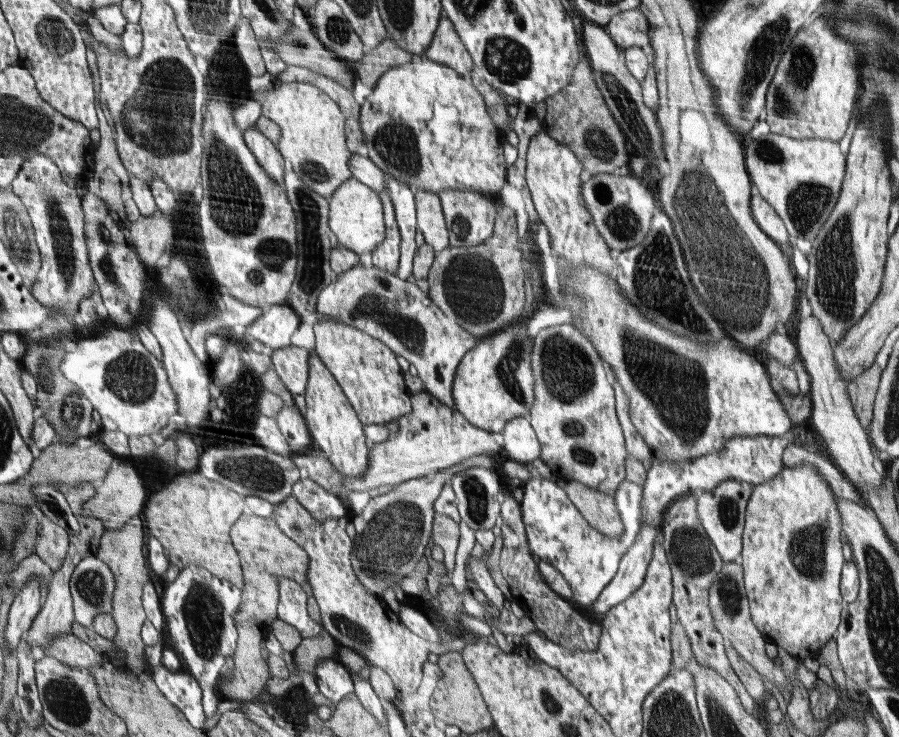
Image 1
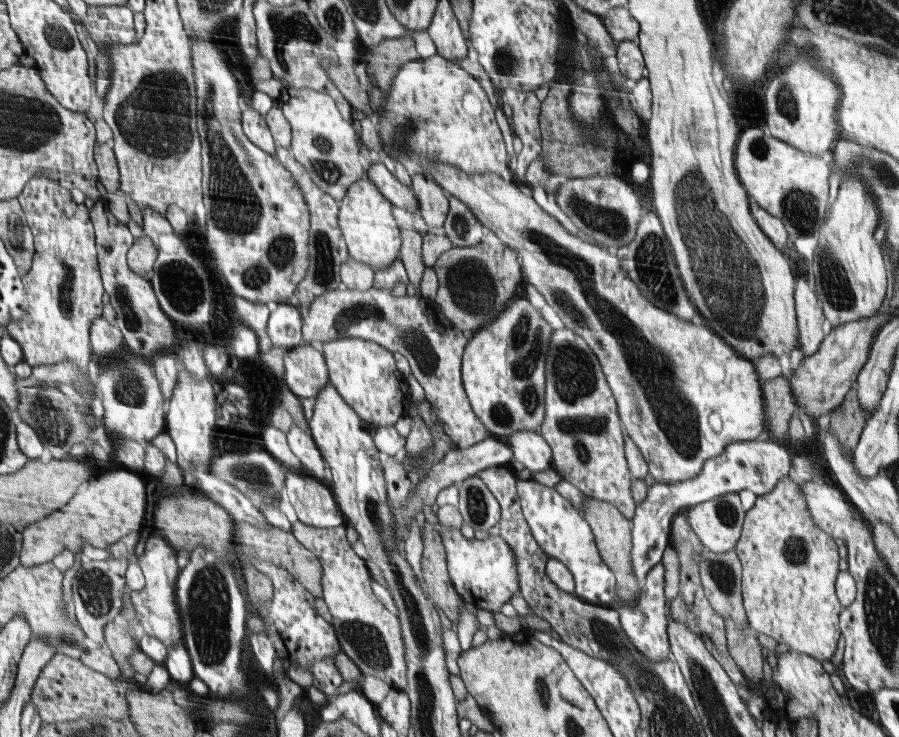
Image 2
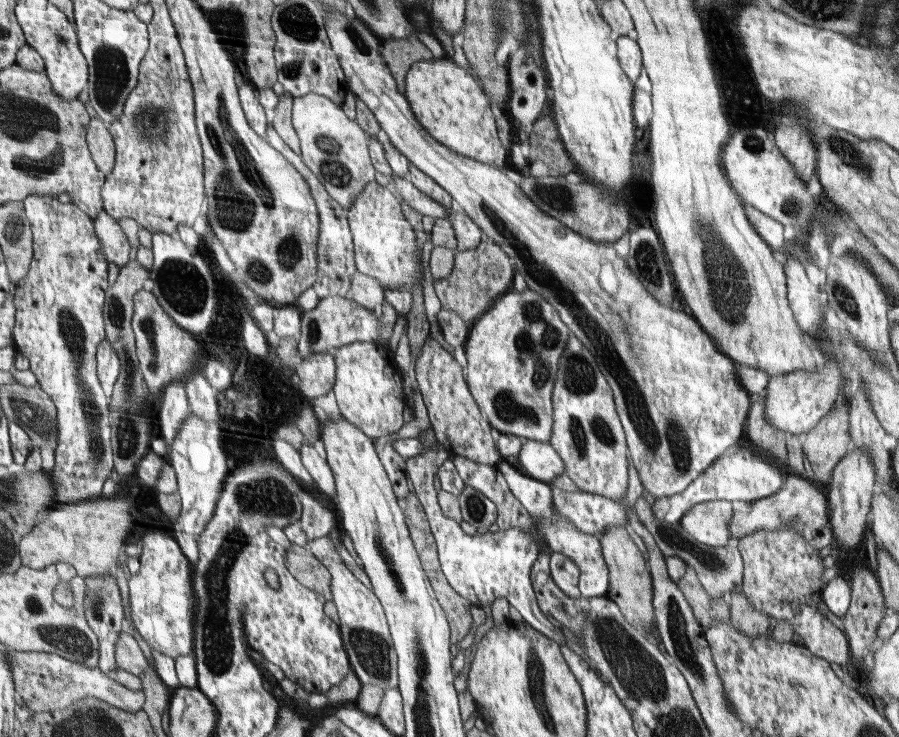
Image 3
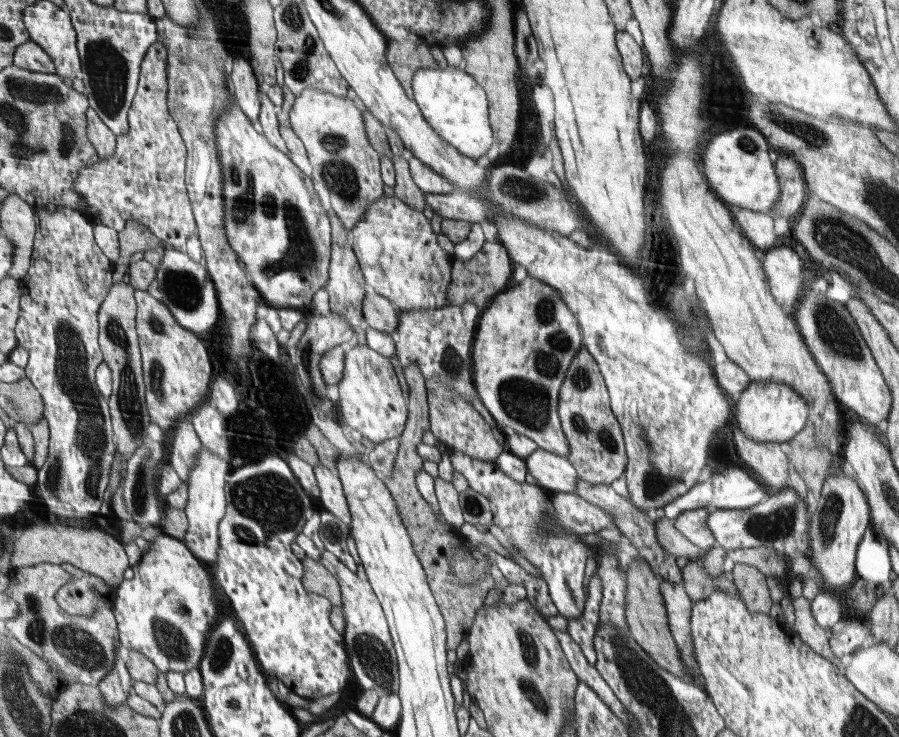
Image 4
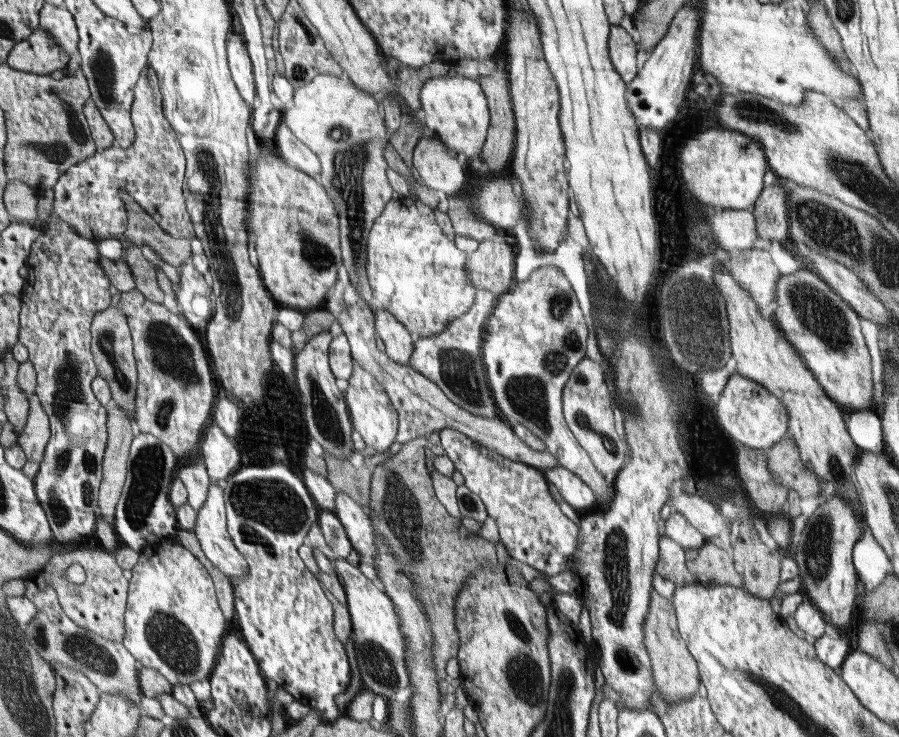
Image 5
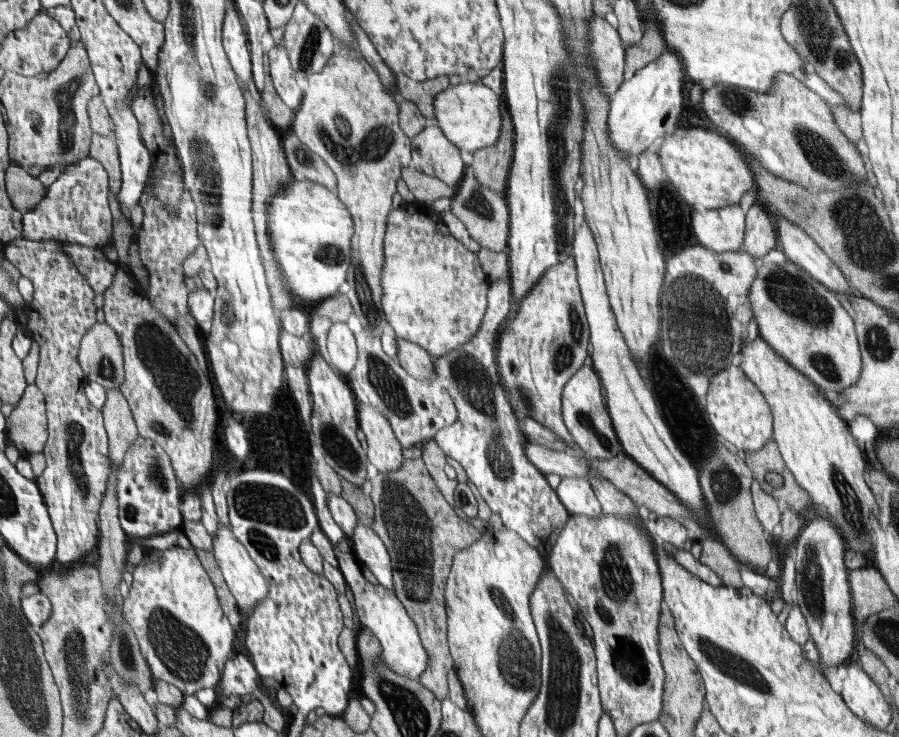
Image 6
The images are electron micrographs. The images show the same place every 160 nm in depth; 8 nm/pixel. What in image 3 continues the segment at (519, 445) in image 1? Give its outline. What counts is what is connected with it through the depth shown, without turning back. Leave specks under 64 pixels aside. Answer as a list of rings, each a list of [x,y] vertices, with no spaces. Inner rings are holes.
[[[523,439],[522,448],[514,462],[530,478],[548,484],[565,472],[564,461],[554,447],[549,442],[539,440]]]

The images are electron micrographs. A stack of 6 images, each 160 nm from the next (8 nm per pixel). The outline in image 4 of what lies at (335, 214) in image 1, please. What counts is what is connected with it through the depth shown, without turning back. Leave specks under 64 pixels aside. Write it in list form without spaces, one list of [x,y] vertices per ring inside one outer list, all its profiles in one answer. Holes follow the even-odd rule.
[[[382,196],[366,210],[366,216],[362,216],[360,222],[354,225],[350,232],[350,239],[366,284],[378,294],[388,297],[397,310],[438,310],[450,305],[447,288],[453,281],[453,261],[440,248],[437,235],[432,231],[432,225],[422,211],[414,210],[396,196]]]

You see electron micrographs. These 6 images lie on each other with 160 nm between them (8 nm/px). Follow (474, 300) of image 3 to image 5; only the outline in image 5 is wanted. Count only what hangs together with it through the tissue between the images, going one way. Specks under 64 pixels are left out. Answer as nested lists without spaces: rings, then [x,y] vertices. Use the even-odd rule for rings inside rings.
[[[505,233],[482,239],[479,247],[468,254],[466,273],[478,291],[487,290],[500,296],[514,278],[514,250],[504,240]]]

